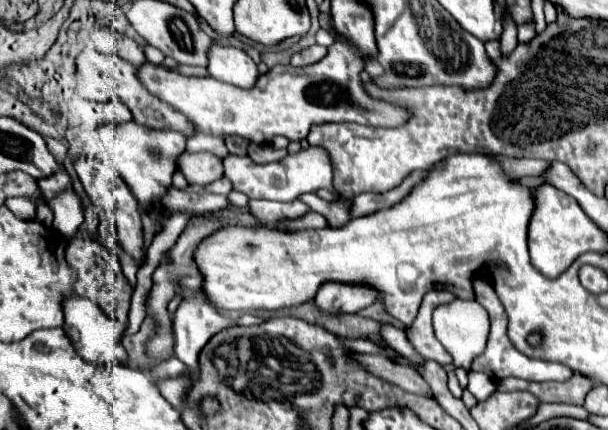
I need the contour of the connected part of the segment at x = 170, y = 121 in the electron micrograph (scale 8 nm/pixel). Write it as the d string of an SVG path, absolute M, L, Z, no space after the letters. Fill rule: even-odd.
M94 49L80 51L76 57L76 77L78 77L76 93L80 93L84 99L100 101L100 103L106 103L112 99L122 101L130 109L130 113L138 125L144 125L150 129L174 129L174 131L184 133L186 137L194 133L188 119L184 119L184 115L180 115L168 103L150 95L142 87L142 83L136 79L136 67L132 63L116 57L116 55L104 55L104 53L98 53Z

